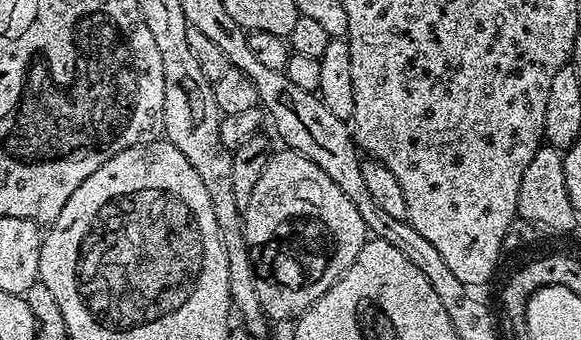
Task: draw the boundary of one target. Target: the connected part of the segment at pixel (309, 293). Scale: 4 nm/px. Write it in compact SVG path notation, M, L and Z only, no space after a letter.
M282 148L279 151L279 154L270 154L266 158L260 180L244 211L244 221L246 244L254 259L256 293L263 312L274 322L286 322L289 318L301 318L305 310L312 308L312 304L336 284L338 277L353 264L356 256L360 256L360 248L364 248L368 241L368 231L352 200L348 200L348 196L344 196L344 192L340 192L328 175L312 164L312 160L294 150Z

